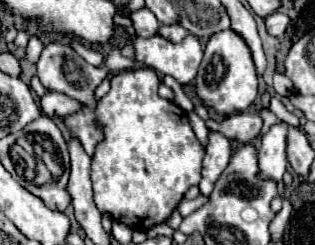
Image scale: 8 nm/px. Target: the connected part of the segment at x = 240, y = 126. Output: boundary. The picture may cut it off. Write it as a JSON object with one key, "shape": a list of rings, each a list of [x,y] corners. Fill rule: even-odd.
{"shape":[[[243,111],[243,113],[223,117],[219,121],[219,131],[237,143],[245,143],[245,137],[253,137],[253,129],[261,129],[261,125],[263,121],[257,113]]]}

